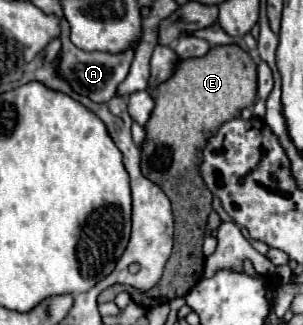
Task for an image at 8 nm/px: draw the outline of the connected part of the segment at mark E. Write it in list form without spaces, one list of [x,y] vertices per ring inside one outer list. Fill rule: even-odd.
[[[235,43],[217,45],[211,47],[203,57],[177,61],[173,75],[149,93],[155,99],[155,109],[145,125],[147,139],[141,145],[141,169],[143,175],[151,177],[151,181],[155,181],[171,199],[175,215],[175,245],[165,265],[163,277],[153,289],[139,293],[133,287],[123,289],[121,285],[111,285],[99,295],[99,303],[113,301],[117,293],[129,291],[135,303],[153,307],[161,301],[185,297],[189,289],[203,277],[205,255],[201,253],[201,245],[213,195],[199,177],[199,157],[203,145],[223,121],[239,117],[245,107],[253,105],[257,97],[257,63],[249,51]]]

